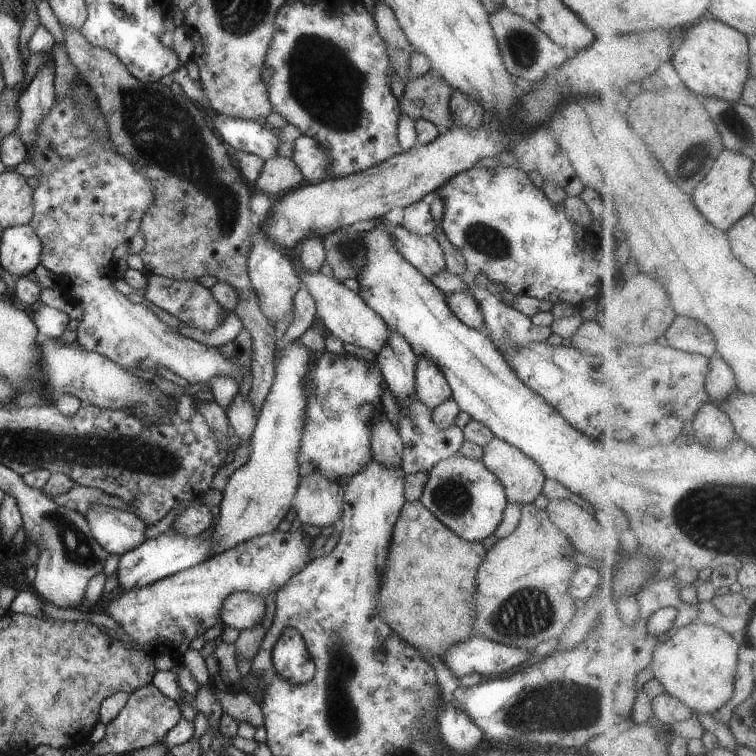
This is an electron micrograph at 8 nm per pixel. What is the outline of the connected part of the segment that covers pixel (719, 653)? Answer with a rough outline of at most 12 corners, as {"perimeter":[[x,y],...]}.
{"perimeter":[[719,624],[676,630],[651,668],[696,717],[737,691],[742,645]]}

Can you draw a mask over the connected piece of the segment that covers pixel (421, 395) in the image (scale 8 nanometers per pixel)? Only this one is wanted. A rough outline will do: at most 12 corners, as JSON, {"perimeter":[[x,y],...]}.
{"perimeter":[[417,357],[415,396],[431,411],[451,398],[429,358]]}

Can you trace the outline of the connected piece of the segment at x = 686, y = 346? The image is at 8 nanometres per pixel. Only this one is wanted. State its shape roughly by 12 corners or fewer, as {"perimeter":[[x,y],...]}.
{"perimeter":[[679,315],[666,337],[670,345],[711,358],[717,336],[698,319]]}

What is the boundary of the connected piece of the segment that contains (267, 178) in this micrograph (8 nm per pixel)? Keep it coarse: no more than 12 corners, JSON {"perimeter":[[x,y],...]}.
{"perimeter":[[276,154],[264,161],[251,186],[278,198],[304,179],[292,159]]}

